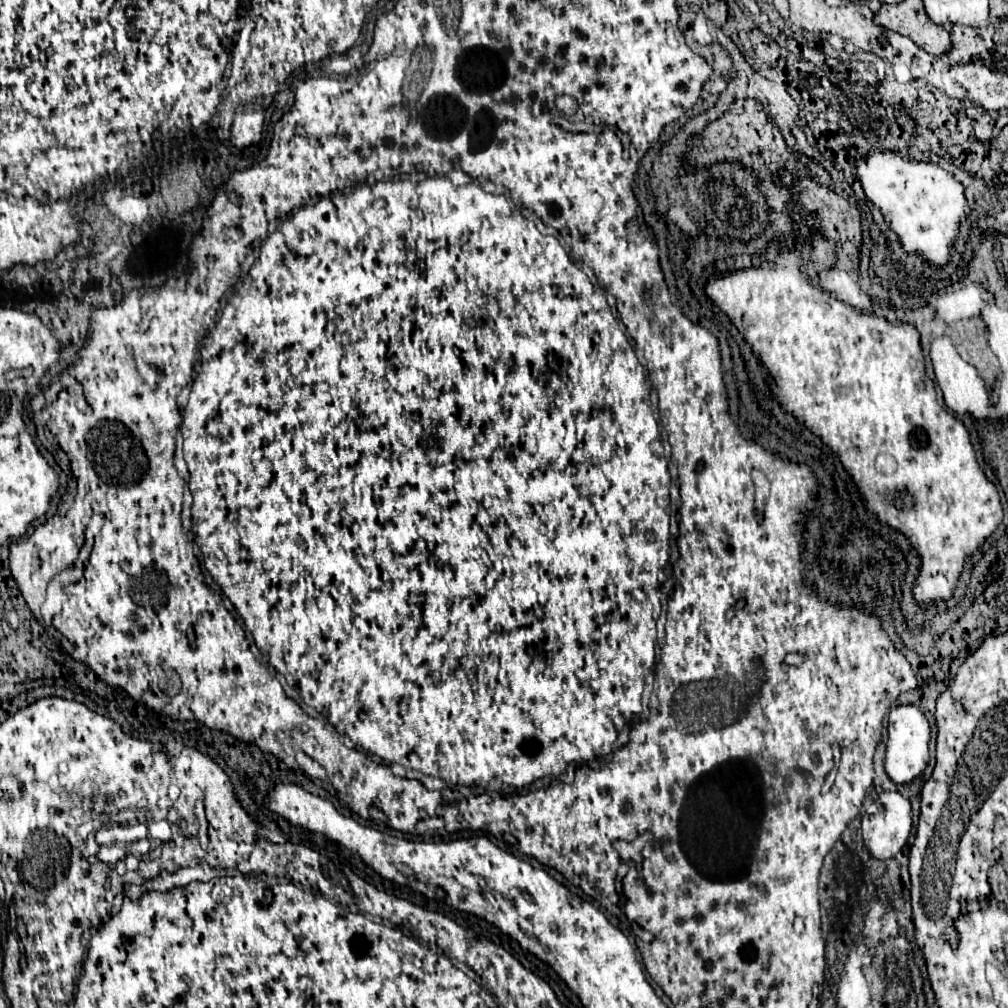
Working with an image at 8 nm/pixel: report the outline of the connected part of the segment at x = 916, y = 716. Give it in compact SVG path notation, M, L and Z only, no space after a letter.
M898 705L890 709L888 719L888 747L886 747L886 773L894 783L910 783L914 777L918 777L930 761L930 723L926 721L924 713L916 705Z

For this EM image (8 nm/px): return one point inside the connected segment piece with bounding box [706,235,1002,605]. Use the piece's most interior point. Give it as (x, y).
(859, 382)

